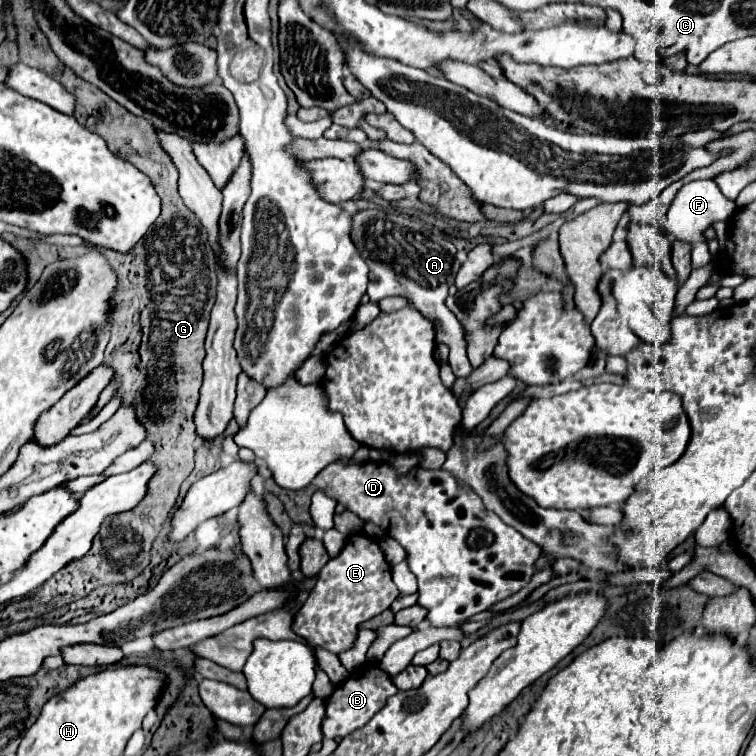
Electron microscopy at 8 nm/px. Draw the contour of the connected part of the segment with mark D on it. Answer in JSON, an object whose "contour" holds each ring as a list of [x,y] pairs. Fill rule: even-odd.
{"contour":[[[343,458],[321,470],[317,474],[317,484],[359,518],[371,520],[387,530],[387,534],[407,550],[409,568],[419,584],[417,604],[427,610],[425,620],[435,628],[461,626],[471,616],[517,594],[537,572],[535,564],[541,556],[541,548],[515,528],[509,528],[499,516],[493,516],[493,512],[485,512],[481,498],[467,488],[459,488],[449,472],[423,470],[421,474],[419,468],[413,468],[405,478],[397,478],[395,470],[383,462],[377,462],[377,466],[375,462],[349,464],[349,458]]]}

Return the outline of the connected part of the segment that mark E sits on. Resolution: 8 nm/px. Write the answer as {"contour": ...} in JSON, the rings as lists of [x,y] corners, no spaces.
{"contour":[[[353,534],[341,554],[331,558],[317,574],[317,582],[311,588],[309,598],[295,614],[293,632],[309,644],[317,644],[339,654],[353,646],[359,624],[387,610],[397,596],[399,590],[391,580],[391,566],[387,564],[379,542],[365,534]]]}

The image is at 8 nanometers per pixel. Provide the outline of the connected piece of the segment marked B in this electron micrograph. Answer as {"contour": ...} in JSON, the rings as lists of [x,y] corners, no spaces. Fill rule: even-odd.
{"contour":[[[365,664],[359,668],[357,678],[347,678],[345,682],[337,684],[335,692],[325,702],[325,720],[321,720],[321,734],[323,738],[345,738],[353,730],[367,724],[387,702],[389,696],[397,692],[391,676],[381,670],[379,664]]]}

